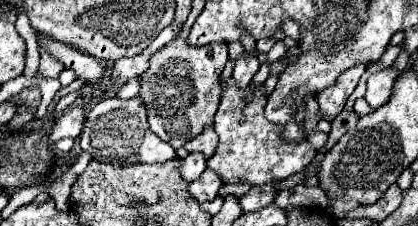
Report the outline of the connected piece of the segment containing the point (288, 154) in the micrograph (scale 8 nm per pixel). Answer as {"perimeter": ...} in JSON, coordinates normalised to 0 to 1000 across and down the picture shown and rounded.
{"perimeter":[[[553,350],[543,358],[543,394],[529,420],[529,456],[510,544],[524,597],[524,650],[514,686],[495,712],[495,739],[514,757],[533,792],[533,810],[596,801],[600,819],[634,819],[720,765],[749,712],[754,659],[734,624],[677,633],[667,615],[667,562],[639,544],[629,509],[634,447],[634,385],[610,385],[605,420],[596,420],[596,394],[572,403],[562,367],[553,367]]]}

